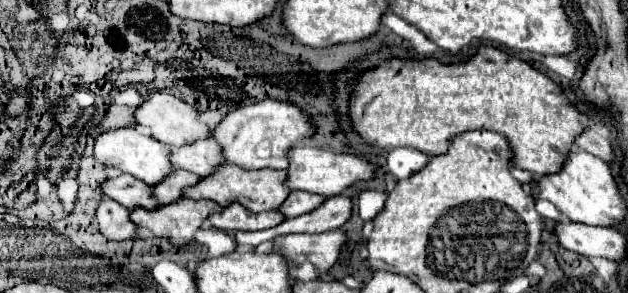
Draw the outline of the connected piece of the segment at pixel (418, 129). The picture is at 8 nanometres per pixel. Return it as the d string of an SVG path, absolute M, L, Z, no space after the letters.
M481 46L477 54L473 54L469 60L465 62L455 62L455 64L443 64L441 60L437 58L387 58L385 62L381 62L379 66L375 68L369 68L369 70L363 70L359 72L351 82L351 98L349 98L349 122L351 122L351 130L363 140L367 142L369 146L375 146L375 148L415 148L423 154L429 154L429 156L437 156L437 154L443 154L447 150L447 142L449 138L461 134L461 132L467 132L467 130L491 130L491 132L497 132L497 134L503 134L509 142L509 148L511 148L511 164L515 168L523 168L523 170L529 170L537 176L541 174L551 174L555 170L559 170L559 166L563 164L563 158L567 156L567 150L571 150L573 146L573 136L579 134L585 126L577 120L577 110L573 108L573 104L569 104L567 96L561 92L561 88L549 80L545 74L541 74L539 70L531 68L529 64L525 64L523 60L515 58L515 56L509 56L507 52L499 50L499 48L491 48L491 46Z

